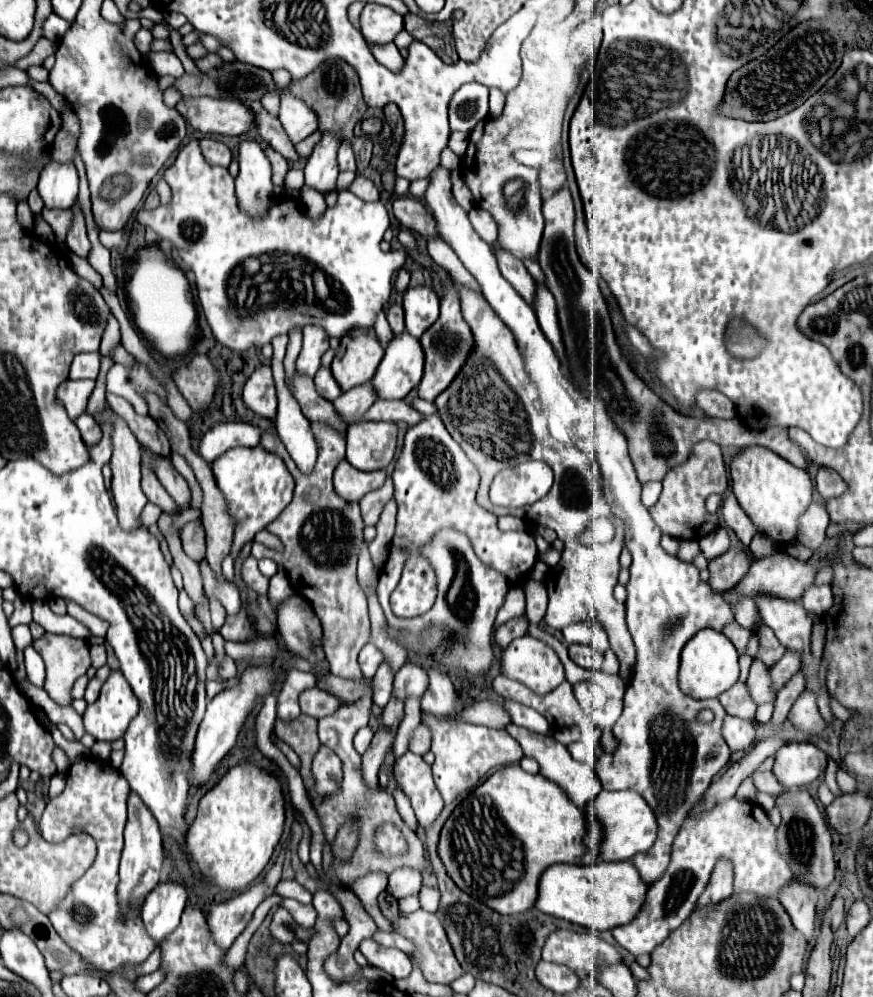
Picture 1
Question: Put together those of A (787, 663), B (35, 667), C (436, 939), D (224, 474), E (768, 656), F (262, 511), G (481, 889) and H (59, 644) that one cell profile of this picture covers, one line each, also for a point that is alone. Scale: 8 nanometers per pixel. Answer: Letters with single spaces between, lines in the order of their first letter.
A
B
C
D F
E
G
H

